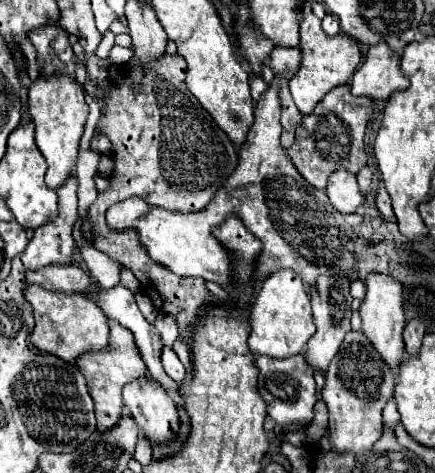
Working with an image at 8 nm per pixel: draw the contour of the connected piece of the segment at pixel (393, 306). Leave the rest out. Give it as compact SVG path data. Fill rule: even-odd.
M370 272L366 278L366 296L358 308L362 318L362 332L368 336L368 340L374 344L374 348L382 354L384 362L390 368L398 368L402 356L404 356L404 310L402 310L402 282L394 276L382 274L382 272Z

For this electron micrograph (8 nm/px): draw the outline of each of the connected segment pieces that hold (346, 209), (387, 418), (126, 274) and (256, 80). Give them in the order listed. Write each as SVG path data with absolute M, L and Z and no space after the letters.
M338 168L336 172L332 172L332 176L328 178L326 194L328 194L332 206L342 214L356 212L356 208L364 202L356 176L344 168Z
M390 400L390 402L386 404L386 408L384 408L384 424L392 430L398 420L400 420L400 414L398 414L398 410L396 410L396 402Z
M125 267L121 270L120 283L124 287L128 288L132 293L136 293L140 289L140 282L134 274Z
M251 74L250 93L254 102L257 102L261 94L267 89L267 84L262 77Z

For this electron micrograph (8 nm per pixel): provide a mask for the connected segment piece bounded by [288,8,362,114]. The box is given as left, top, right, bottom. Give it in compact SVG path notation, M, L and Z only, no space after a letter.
M310 8L304 10L304 22L300 26L300 48L302 48L302 64L298 72L292 76L292 80L288 82L288 86L298 110L302 114L310 114L326 92L348 82L348 78L354 74L354 70L360 64L362 52L358 42L346 34L338 34L338 36L324 34L320 20L314 16Z

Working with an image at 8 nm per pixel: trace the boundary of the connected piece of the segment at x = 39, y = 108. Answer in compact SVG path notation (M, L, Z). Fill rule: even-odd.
M38 76L28 90L28 112L36 128L36 144L48 162L46 184L50 188L58 188L76 170L80 138L88 118L88 104L80 82L74 76Z

